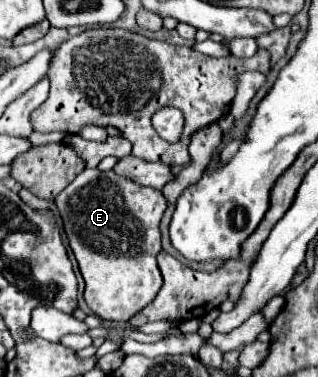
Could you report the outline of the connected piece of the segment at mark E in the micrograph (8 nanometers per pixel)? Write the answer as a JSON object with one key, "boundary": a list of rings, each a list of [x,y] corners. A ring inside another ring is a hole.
{"boundary":[[[86,168],[78,174],[66,190],[54,200],[58,214],[64,224],[68,244],[78,260],[82,278],[86,282],[84,300],[94,314],[112,322],[128,322],[136,312],[140,312],[162,288],[162,276],[156,264],[156,254],[160,246],[160,218],[166,210],[166,200],[162,192],[146,186],[138,186],[116,172],[102,172],[98,168]]]}

